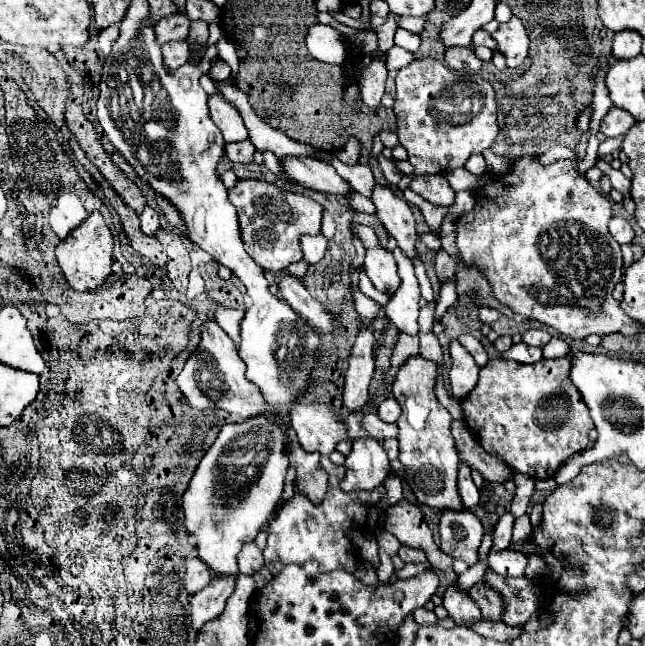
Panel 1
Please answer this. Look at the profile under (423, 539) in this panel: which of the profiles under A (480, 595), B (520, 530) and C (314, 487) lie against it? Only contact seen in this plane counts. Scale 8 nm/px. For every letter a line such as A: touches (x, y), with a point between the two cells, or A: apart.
A: apart
B: apart
C: apart

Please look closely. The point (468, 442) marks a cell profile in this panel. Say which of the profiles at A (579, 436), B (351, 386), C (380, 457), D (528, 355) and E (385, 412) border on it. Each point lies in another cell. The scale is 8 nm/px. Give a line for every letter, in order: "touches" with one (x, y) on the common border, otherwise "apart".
A: touches (481, 444)
B: apart
C: apart
D: apart
E: apart

